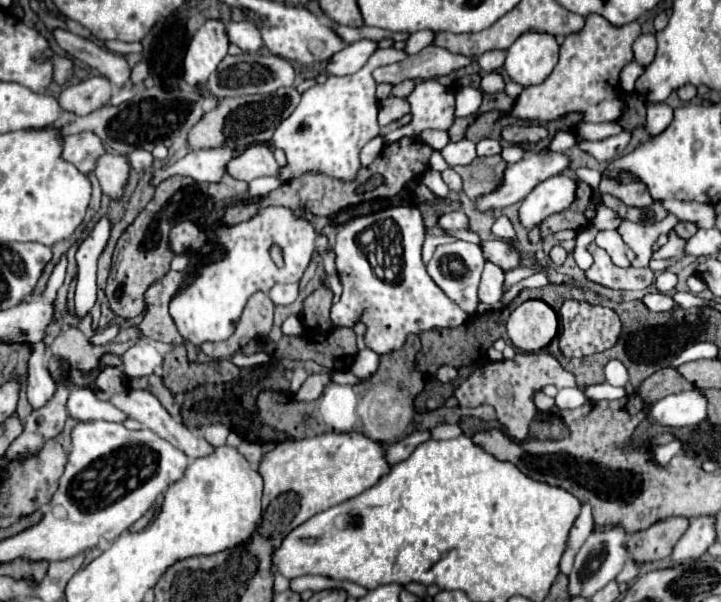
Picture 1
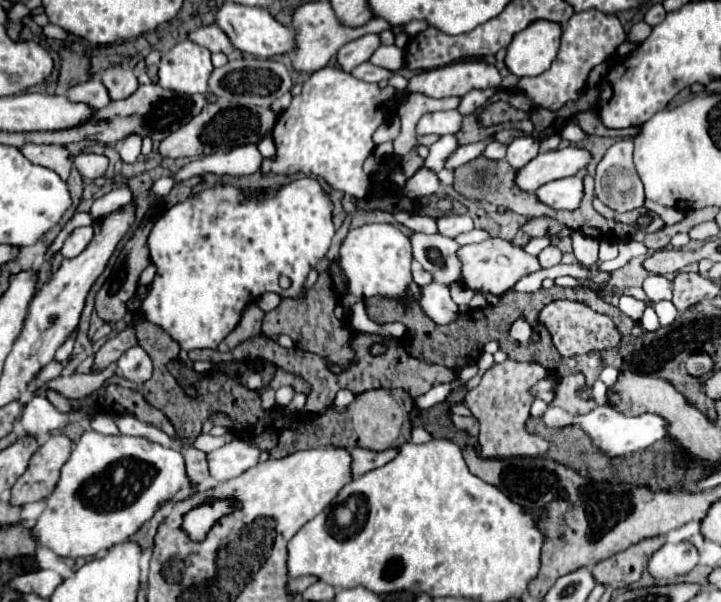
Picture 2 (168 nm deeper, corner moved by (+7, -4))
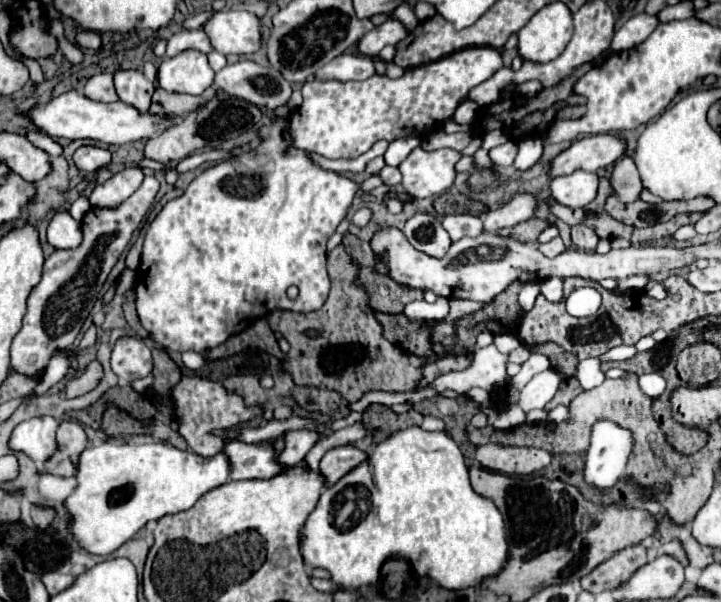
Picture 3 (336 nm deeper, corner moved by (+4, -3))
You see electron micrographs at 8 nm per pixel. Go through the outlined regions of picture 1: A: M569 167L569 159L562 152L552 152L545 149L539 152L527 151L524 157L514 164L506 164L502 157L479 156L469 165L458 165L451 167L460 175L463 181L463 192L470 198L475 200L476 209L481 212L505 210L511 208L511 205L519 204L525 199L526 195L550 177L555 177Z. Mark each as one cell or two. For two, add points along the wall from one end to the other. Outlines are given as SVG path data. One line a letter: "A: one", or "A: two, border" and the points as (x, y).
A: two, border (507, 164), (501, 174), (500, 181), (491, 190), (482, 193), (475, 200)

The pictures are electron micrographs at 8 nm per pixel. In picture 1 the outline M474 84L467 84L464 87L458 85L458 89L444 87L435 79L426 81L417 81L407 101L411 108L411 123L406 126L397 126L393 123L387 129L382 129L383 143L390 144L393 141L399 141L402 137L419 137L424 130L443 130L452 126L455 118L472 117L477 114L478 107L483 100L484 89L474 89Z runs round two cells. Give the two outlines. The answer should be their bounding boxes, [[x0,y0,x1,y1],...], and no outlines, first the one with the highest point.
[[382,79,455,145],[454,84,484,118]]

